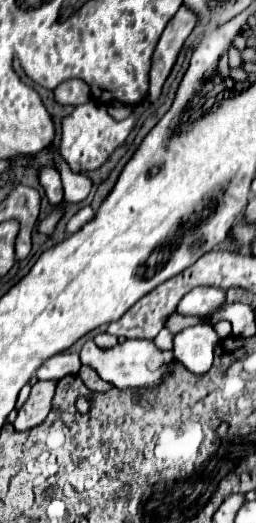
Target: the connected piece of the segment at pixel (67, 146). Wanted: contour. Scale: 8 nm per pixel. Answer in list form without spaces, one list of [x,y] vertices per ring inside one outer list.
[[[87,102],[87,104],[77,106],[73,114],[63,120],[63,138],[61,138],[63,160],[69,164],[73,172],[97,170],[101,164],[105,164],[105,160],[113,154],[113,150],[125,142],[125,138],[133,130],[141,112],[143,112],[143,106],[135,106],[133,114],[127,120],[117,122],[109,116],[107,108],[97,102]]]

